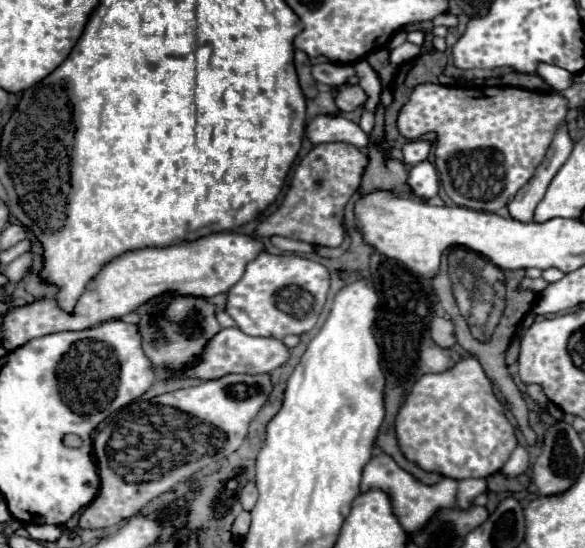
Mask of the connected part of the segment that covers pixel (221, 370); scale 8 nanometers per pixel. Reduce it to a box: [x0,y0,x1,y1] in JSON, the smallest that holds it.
[185,329,291,379]

